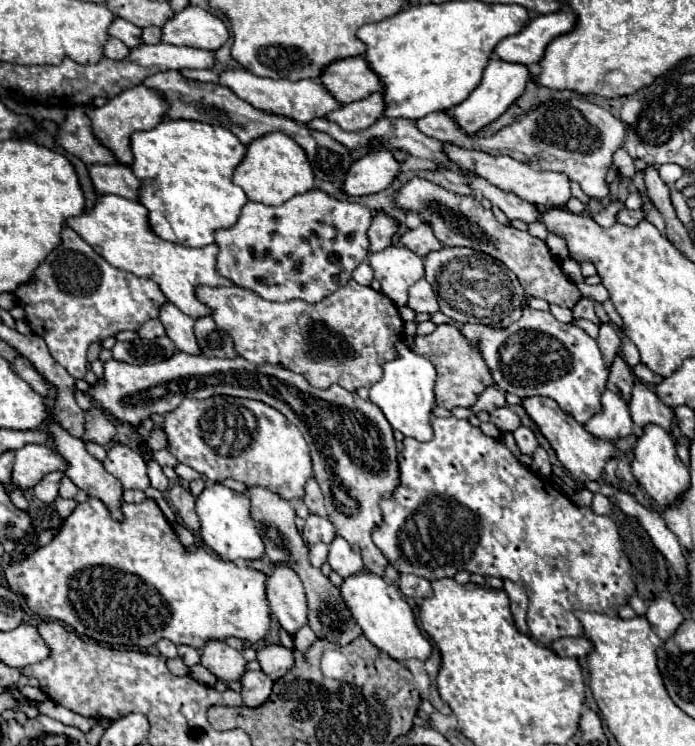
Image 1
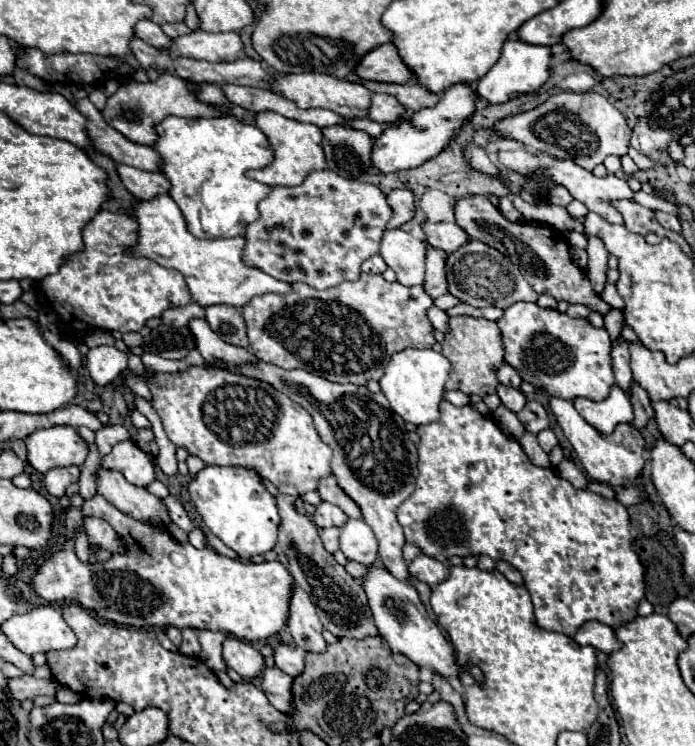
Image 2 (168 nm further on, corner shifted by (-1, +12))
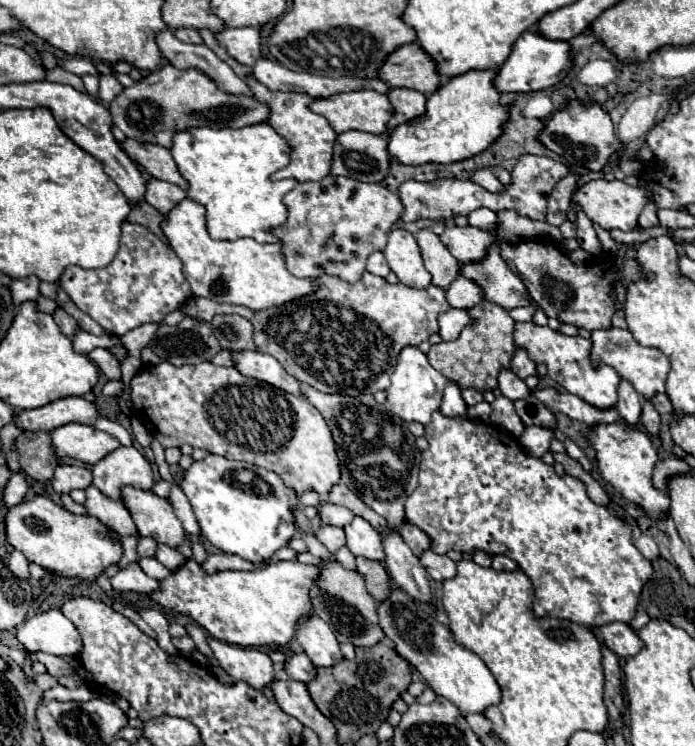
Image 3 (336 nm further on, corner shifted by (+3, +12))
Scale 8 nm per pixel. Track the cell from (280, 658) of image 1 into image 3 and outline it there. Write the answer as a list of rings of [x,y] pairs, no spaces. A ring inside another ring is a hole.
[[[302,652],[302,654],[294,654],[288,662],[286,662],[286,674],[292,680],[300,680],[300,682],[312,682],[316,678],[316,666],[310,662],[310,658]]]

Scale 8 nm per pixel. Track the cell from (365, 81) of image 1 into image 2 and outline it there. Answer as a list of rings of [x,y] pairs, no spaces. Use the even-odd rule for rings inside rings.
[[[380,44],[368,56],[360,60],[354,68],[354,74],[362,80],[370,82],[392,82],[392,84],[406,84],[412,80],[412,72],[400,60],[394,44]]]

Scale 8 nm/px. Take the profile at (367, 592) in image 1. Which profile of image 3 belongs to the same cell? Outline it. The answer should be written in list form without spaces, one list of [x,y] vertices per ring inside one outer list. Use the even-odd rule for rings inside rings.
[[[392,590],[390,598],[378,604],[378,616],[384,634],[396,642],[396,652],[424,676],[438,696],[448,698],[462,716],[484,714],[486,708],[502,700],[500,686],[480,656],[458,644],[450,628],[424,614],[406,592]]]

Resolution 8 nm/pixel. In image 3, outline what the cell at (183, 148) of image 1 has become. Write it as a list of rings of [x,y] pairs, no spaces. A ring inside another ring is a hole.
[[[254,124],[244,128],[192,128],[186,132],[174,134],[174,146],[172,156],[178,164],[180,174],[188,180],[190,190],[188,198],[200,202],[206,206],[206,220],[208,220],[208,232],[214,240],[238,240],[238,238],[252,238],[256,242],[278,242],[278,238],[272,234],[274,228],[280,228],[286,218],[288,210],[284,206],[284,196],[298,184],[296,180],[278,180],[272,182],[270,176],[284,168],[284,164],[290,162],[290,144],[284,140],[270,124]]]

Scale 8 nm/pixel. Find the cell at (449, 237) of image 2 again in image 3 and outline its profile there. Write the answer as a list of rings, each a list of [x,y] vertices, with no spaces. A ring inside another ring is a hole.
[[[446,226],[444,234],[440,236],[450,254],[460,260],[462,264],[472,264],[484,260],[488,254],[488,248],[492,246],[494,238],[474,226]]]

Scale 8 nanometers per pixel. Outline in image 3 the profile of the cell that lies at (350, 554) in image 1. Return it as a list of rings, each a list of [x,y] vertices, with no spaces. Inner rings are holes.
[[[356,516],[348,526],[344,526],[344,532],[346,532],[346,546],[354,556],[384,560],[382,536],[364,518]]]

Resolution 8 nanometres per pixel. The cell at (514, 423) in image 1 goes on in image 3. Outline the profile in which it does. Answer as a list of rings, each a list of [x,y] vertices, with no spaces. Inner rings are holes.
[[[504,370],[504,372],[500,372],[500,376],[498,376],[498,386],[500,386],[500,390],[502,390],[502,394],[506,396],[506,398],[510,398],[510,400],[520,400],[520,398],[526,398],[528,394],[530,394],[530,388],[526,386],[526,382],[524,380],[520,380],[512,370]]]

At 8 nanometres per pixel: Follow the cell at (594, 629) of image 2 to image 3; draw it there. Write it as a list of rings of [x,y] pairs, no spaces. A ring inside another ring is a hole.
[[[612,622],[602,626],[596,636],[610,648],[614,650],[620,658],[626,656],[636,656],[644,648],[644,642],[638,638],[638,634],[624,622]]]

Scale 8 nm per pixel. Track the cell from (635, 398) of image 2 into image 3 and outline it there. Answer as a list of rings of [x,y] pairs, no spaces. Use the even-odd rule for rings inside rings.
[[[644,402],[644,406],[642,406],[642,420],[640,422],[642,422],[642,426],[646,428],[646,432],[650,436],[658,436],[658,432],[660,432],[660,416],[658,416],[656,408],[650,402]]]

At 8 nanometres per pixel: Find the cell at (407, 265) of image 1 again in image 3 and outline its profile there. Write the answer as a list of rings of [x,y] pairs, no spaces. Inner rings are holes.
[[[394,228],[388,234],[384,256],[392,272],[400,278],[402,284],[414,286],[414,288],[428,288],[432,284],[432,276],[424,268],[424,262],[420,256],[420,248],[408,230]]]

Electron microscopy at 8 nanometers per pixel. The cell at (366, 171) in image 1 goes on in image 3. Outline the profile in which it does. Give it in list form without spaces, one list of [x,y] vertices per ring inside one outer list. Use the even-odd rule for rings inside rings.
[[[472,70],[450,78],[438,88],[426,104],[426,114],[402,124],[390,132],[388,152],[402,164],[452,164],[468,160],[490,148],[504,132],[510,106],[498,106],[500,92],[494,86],[496,70]]]

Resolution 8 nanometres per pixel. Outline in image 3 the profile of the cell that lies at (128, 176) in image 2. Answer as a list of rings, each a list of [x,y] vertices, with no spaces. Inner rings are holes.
[[[156,178],[146,184],[146,202],[156,210],[160,210],[162,214],[168,214],[184,198],[186,198],[186,192],[176,184],[156,180]]]

